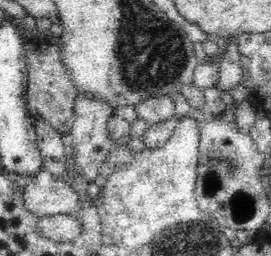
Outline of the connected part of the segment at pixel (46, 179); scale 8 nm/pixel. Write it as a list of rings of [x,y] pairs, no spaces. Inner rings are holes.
[[[45,168],[40,169],[36,176],[28,176],[24,178],[24,191],[20,192],[24,195],[25,206],[34,215],[48,216],[48,215],[70,215],[79,209],[79,192],[73,189],[72,184],[66,179],[56,180],[53,174],[50,174]]]

